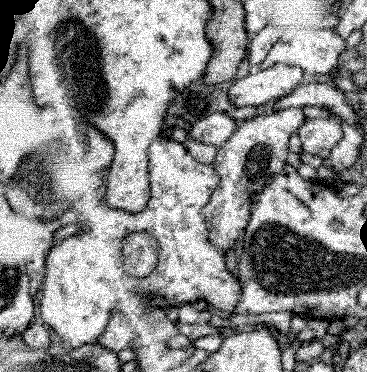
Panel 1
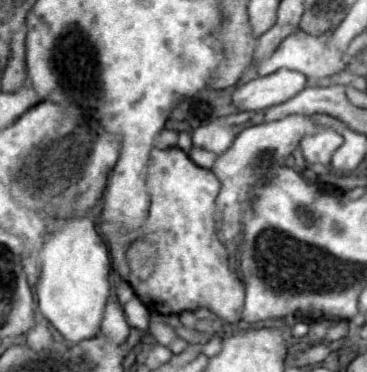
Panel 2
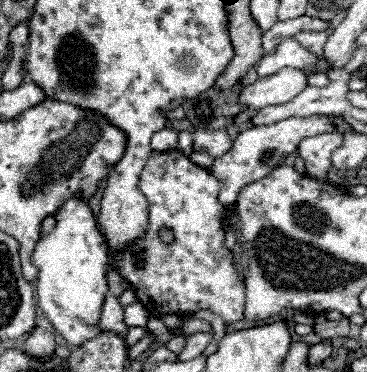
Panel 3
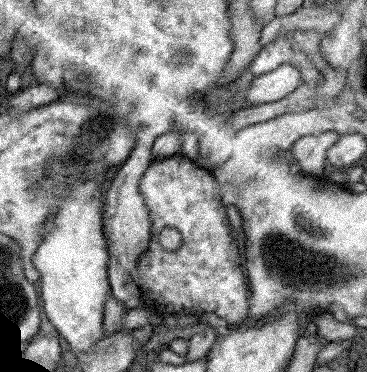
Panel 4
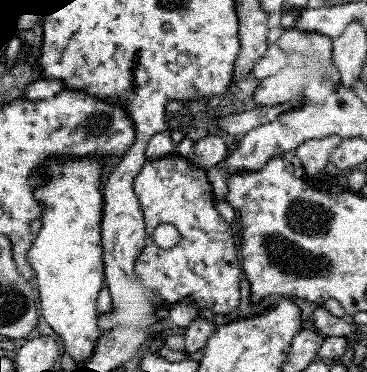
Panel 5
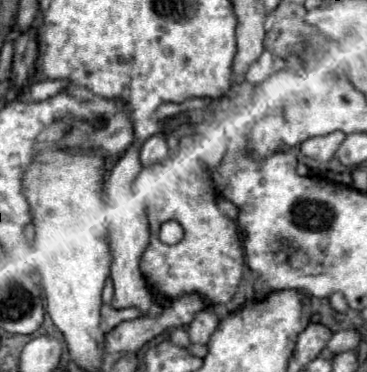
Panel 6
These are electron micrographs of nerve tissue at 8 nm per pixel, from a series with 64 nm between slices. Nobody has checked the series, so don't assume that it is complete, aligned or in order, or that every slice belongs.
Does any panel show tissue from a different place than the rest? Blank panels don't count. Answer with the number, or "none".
none

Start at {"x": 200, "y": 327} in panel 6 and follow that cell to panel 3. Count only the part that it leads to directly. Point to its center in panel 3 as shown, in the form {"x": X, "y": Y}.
{"x": 196, "y": 344}

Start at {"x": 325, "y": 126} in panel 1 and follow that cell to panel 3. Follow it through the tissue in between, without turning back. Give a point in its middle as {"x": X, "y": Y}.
{"x": 317, "y": 151}

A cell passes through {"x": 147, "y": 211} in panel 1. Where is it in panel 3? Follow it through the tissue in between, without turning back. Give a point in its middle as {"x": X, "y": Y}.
{"x": 196, "y": 272}

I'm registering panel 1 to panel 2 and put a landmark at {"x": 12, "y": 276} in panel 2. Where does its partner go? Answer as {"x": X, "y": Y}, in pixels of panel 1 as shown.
{"x": 14, "y": 281}

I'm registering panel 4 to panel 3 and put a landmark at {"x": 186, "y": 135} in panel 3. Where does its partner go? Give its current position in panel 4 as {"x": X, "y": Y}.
{"x": 192, "y": 135}

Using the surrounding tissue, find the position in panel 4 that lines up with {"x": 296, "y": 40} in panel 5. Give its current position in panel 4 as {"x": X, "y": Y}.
{"x": 292, "y": 37}

